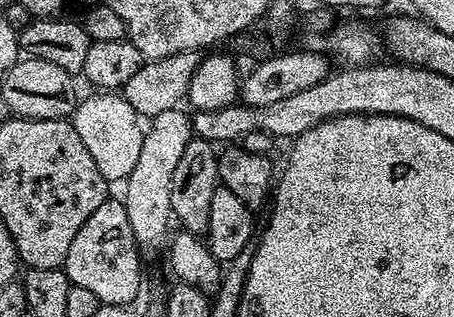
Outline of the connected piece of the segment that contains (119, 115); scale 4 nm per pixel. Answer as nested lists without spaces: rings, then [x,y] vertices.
[[[98,90],[93,94],[95,96],[90,96],[87,100],[86,97],[79,99],[72,117],[74,129],[76,134],[80,134],[80,142],[84,142],[88,154],[92,154],[100,174],[104,174],[108,182],[125,182],[139,161],[143,125],[138,125],[138,112],[132,110],[132,106],[128,106],[126,99],[117,91]]]

